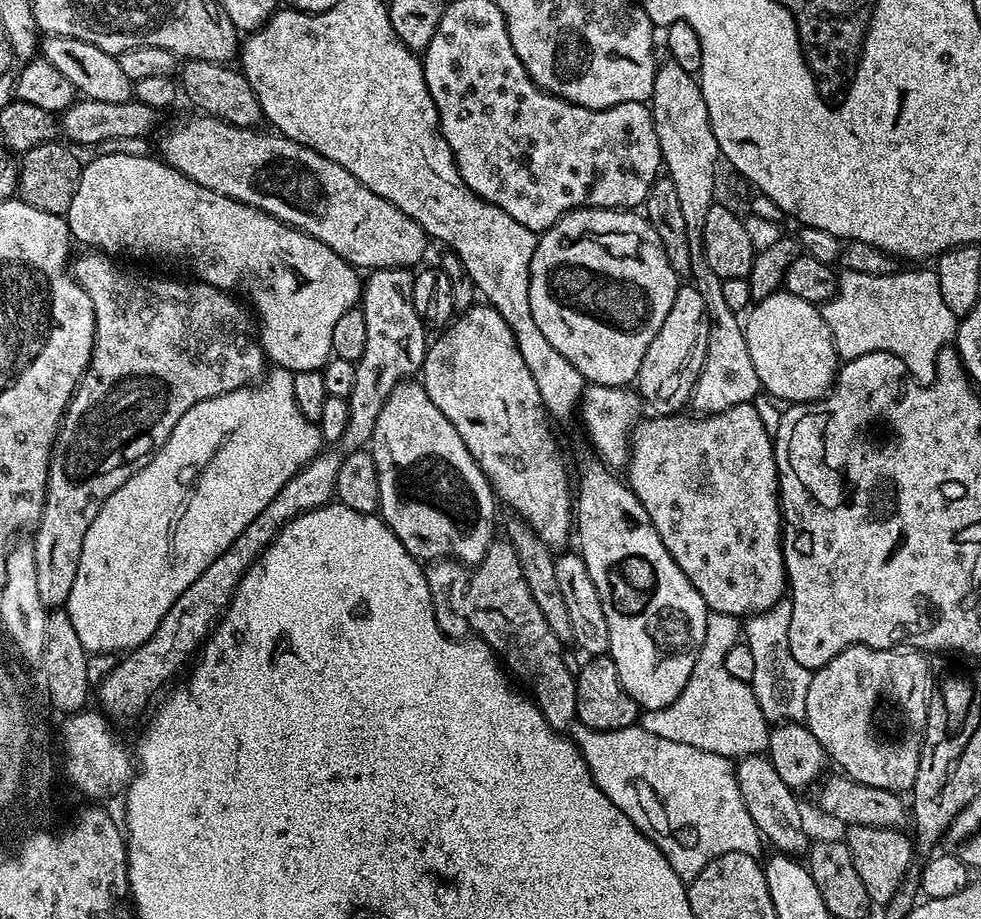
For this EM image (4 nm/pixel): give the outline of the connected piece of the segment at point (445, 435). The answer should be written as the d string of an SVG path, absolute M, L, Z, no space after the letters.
M423 383L397 384L390 398L386 398L382 414L378 414L378 422L374 422L370 451L378 470L378 515L381 520L386 521L390 530L394 530L398 542L406 546L408 553L421 562L453 556L454 559L468 564L467 566L480 564L497 535L496 493L492 491L492 485L485 478L470 450L466 450L462 434L458 434L450 418L446 418L446 414L442 414L442 410L438 410L438 406L430 402L430 394L426 394Z

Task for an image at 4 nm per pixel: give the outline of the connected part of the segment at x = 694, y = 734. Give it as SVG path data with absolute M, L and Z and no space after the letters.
M709 611L706 618L706 638L702 638L702 646L696 652L694 670L690 670L690 678L686 686L682 686L682 694L669 700L664 708L645 711L639 717L639 727L645 728L650 734L658 734L658 738L667 738L670 742L682 742L685 746L694 746L697 750L706 750L710 754L722 754L729 758L767 753L770 721L762 714L762 706L758 706L758 698L754 698L752 685L733 678L726 671L726 654L730 654L730 646L741 643L741 640L741 617Z

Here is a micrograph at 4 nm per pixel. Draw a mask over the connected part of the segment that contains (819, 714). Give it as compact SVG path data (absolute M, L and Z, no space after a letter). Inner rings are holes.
M855 644L844 648L826 666L815 669L810 678L810 690L806 690L806 714L803 723L808 725L810 734L822 742L822 750L829 761L837 764L839 771L859 784L874 786L878 790L890 790L897 794L907 793L918 778L918 762L920 761L920 745L922 736L919 731L908 732L904 740L892 740L889 744L879 744L872 740L872 719L876 716L876 703L885 696L896 703L904 720L916 730L923 729L928 717L928 703L904 700L904 694L894 682L908 666L908 672L914 676L922 673L928 666L925 653L914 650L906 653L890 648L868 648L864 644ZM844 684L844 698L850 700L850 708L846 708L846 716L850 724L856 722L856 734L850 732L852 726L838 724L836 716L836 690Z

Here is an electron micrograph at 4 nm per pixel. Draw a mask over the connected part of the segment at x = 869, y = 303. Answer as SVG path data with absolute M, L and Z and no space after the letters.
M935 271L907 272L892 276L839 273L836 293L822 306L837 357L853 360L862 354L885 352L902 358L905 373L925 386L936 381L936 359L956 339L958 317L946 306Z

